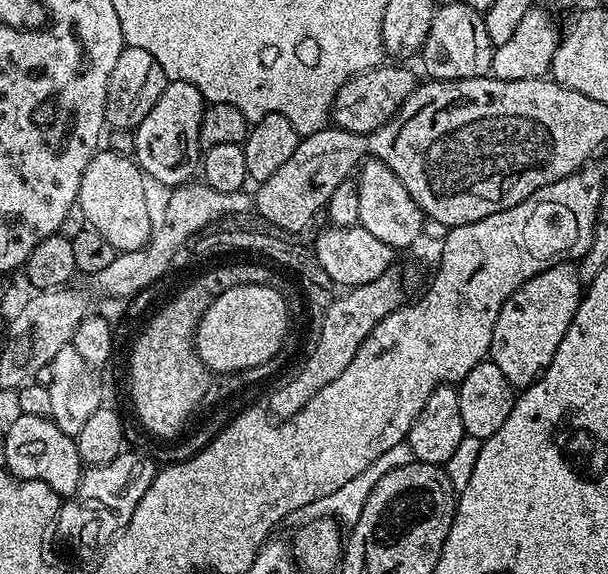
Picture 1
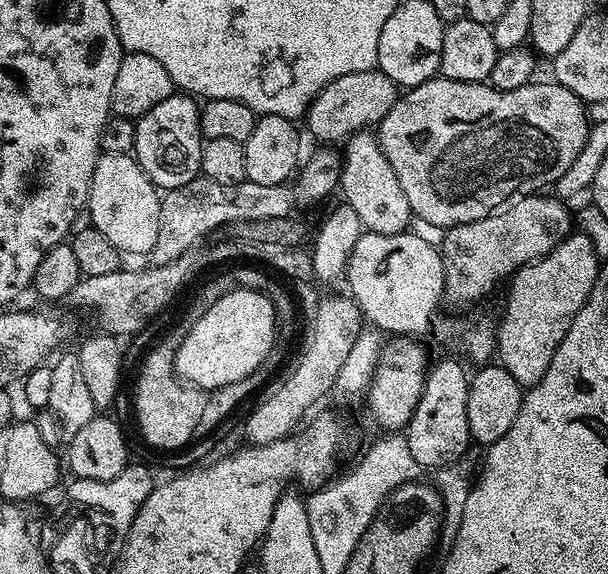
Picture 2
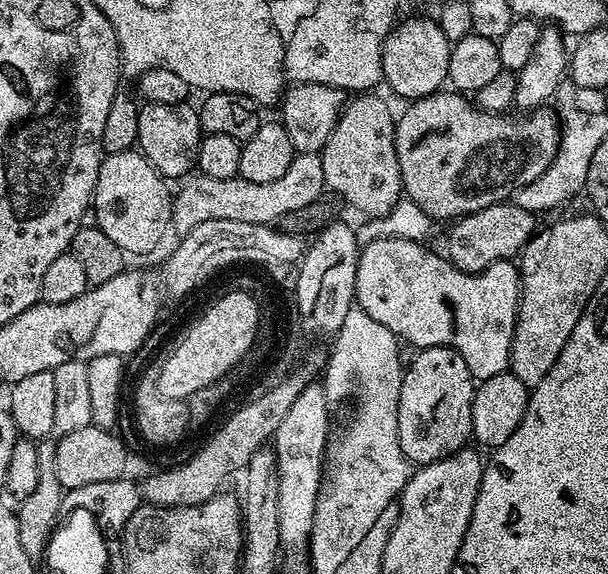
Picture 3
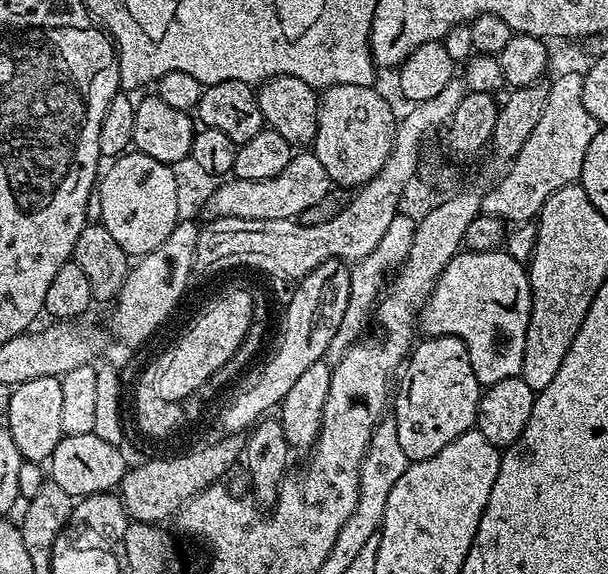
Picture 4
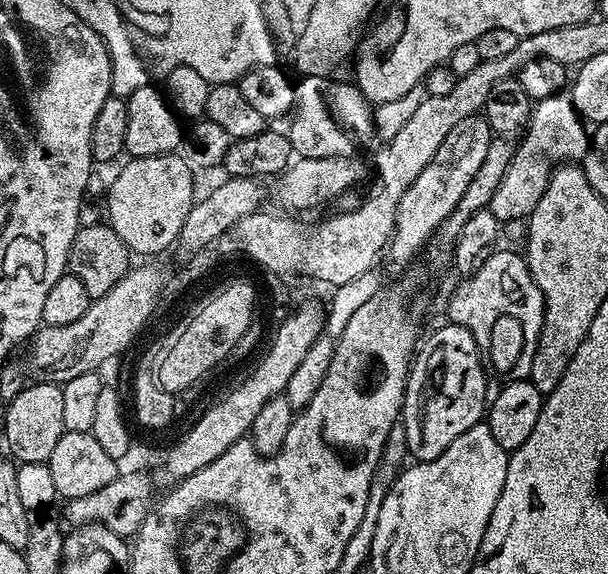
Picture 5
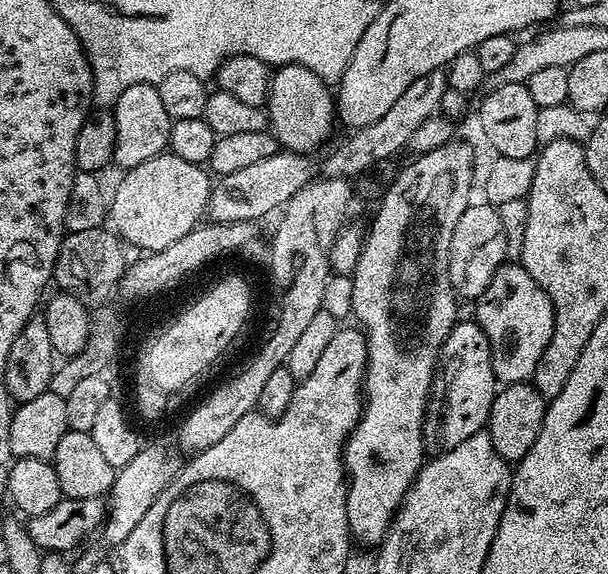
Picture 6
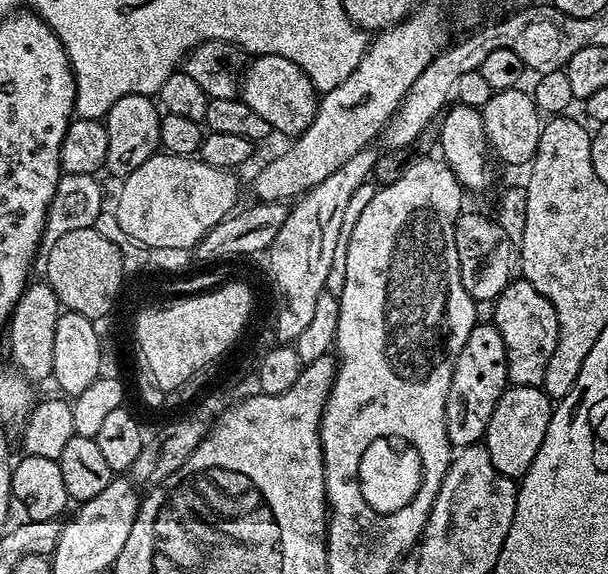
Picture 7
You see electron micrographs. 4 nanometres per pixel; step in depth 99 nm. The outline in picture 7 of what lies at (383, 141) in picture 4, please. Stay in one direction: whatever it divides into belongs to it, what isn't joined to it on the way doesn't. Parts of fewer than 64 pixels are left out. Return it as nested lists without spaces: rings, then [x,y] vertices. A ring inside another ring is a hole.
[[[278,54],[256,56],[247,65],[242,76],[242,99],[250,110],[270,122],[273,132],[281,132],[291,138],[301,136],[314,122],[318,93],[310,78],[290,58]]]

